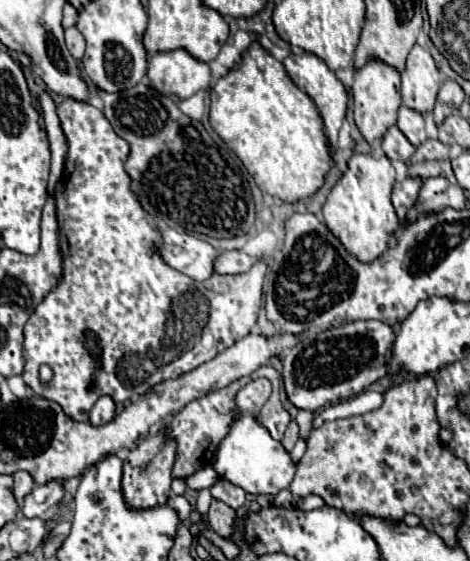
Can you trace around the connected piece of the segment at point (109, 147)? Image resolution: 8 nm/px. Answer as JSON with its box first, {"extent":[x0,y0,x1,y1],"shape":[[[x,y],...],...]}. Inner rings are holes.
{"extent":[22,98,268,422],"shape":[[[64,98],[58,104],[58,118],[68,142],[64,174],[54,190],[62,278],[36,306],[24,326],[26,364],[22,380],[38,396],[58,402],[70,418],[88,422],[88,412],[100,396],[110,396],[114,402],[140,396],[158,382],[202,366],[250,334],[260,312],[262,282],[268,266],[266,260],[260,258],[244,274],[214,274],[202,282],[170,270],[170,266],[154,254],[154,244],[158,242],[154,218],[150,218],[150,214],[138,206],[134,194],[130,194],[130,178],[124,170],[128,142],[114,134],[110,122],[106,122],[104,114],[90,102]],[[42,364],[54,370],[54,378],[48,386],[38,378]]]}

